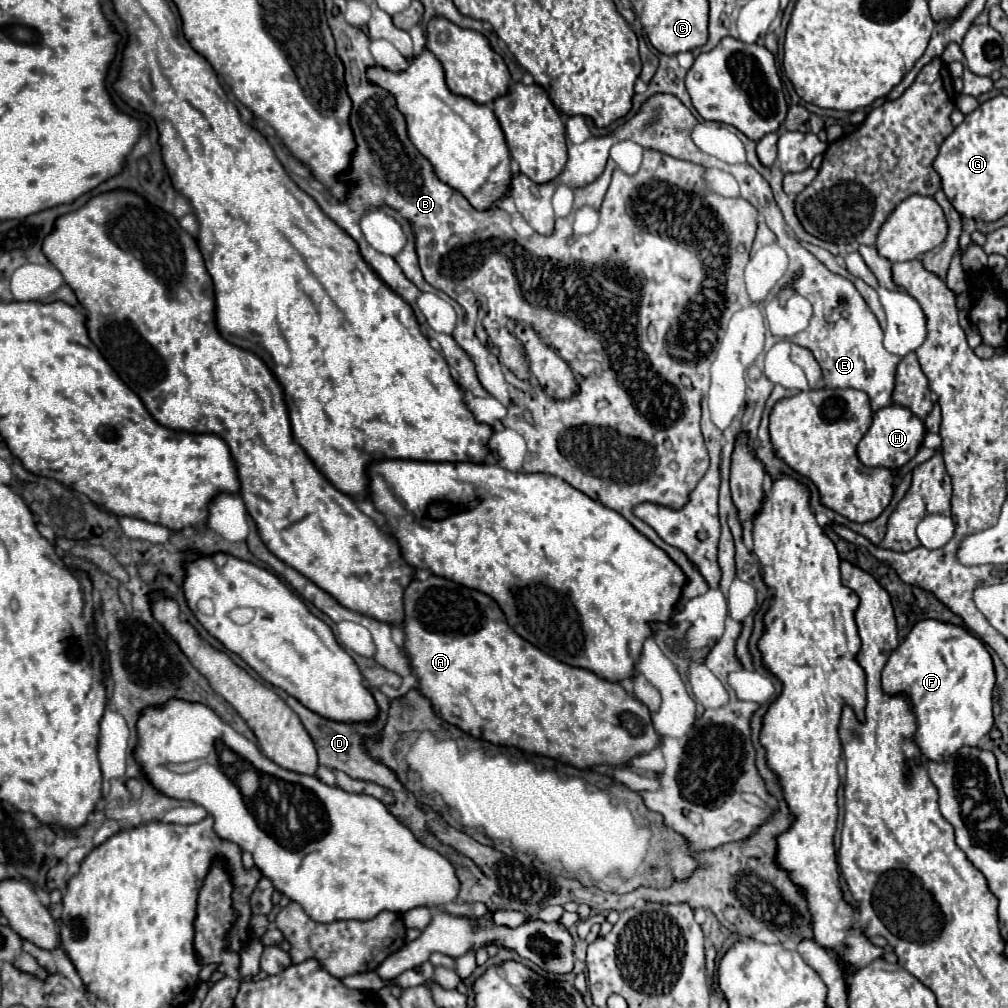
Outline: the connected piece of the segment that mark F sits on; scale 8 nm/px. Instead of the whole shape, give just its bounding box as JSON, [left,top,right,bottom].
[882,619,992,763]

